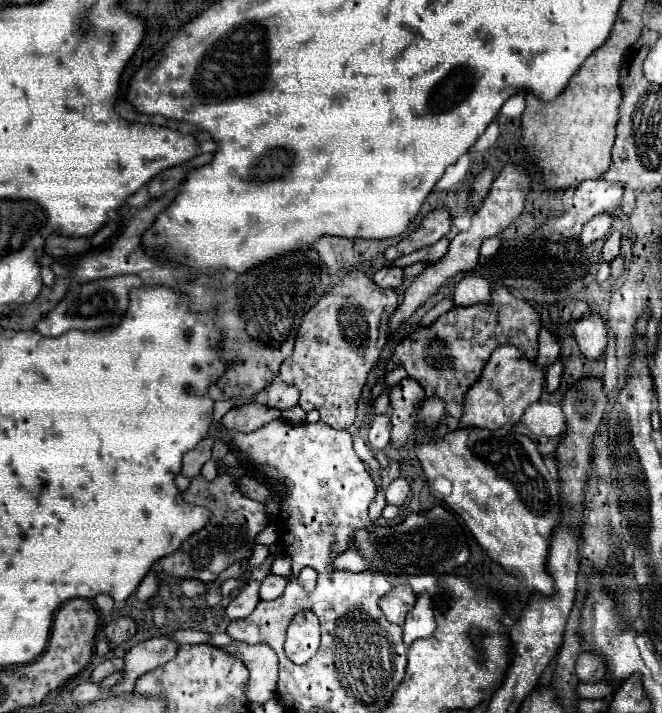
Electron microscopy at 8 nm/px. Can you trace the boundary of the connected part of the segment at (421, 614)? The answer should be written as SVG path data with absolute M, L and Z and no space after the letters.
M420 594L414 606L414 612L408 612L406 616L406 624L404 624L404 644L410 646L414 640L420 638L430 638L436 630L436 622L434 622L434 612L432 612L432 604L430 604L430 596L428 594Z

